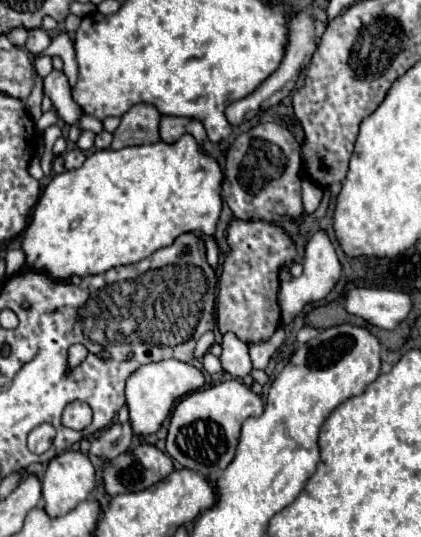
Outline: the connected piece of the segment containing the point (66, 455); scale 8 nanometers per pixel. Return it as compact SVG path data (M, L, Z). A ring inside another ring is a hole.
M66 450L50 460L46 474L42 476L42 496L44 496L44 510L50 516L62 516L74 510L80 502L84 502L94 488L94 466L86 454L80 450Z

